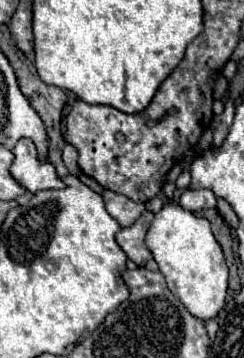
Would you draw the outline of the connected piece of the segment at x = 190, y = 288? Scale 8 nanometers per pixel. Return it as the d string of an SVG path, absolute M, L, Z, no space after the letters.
M169 201L155 215L145 237L145 245L153 253L159 271L165 275L169 291L185 305L185 309L201 321L215 319L225 307L227 267L223 251L211 233L209 221L183 211L183 207Z

